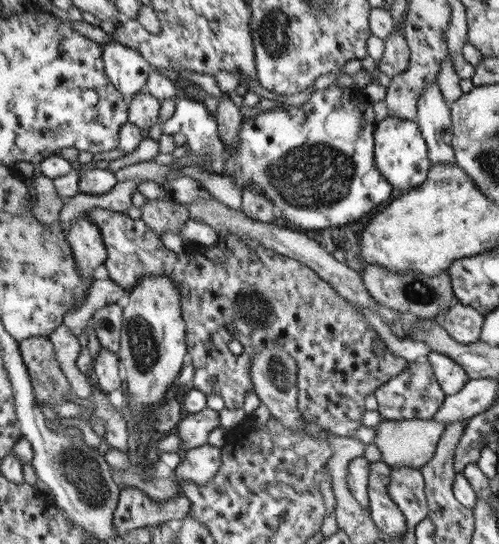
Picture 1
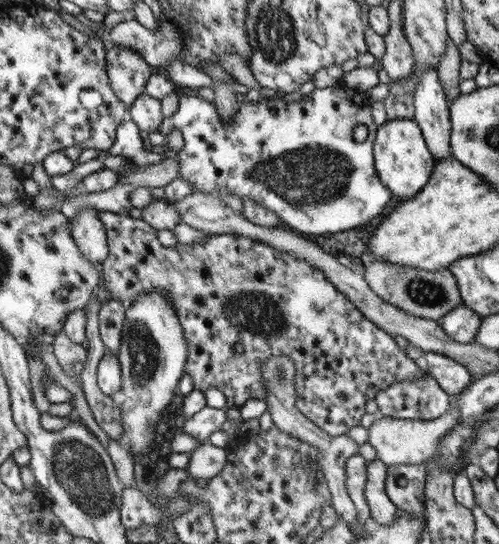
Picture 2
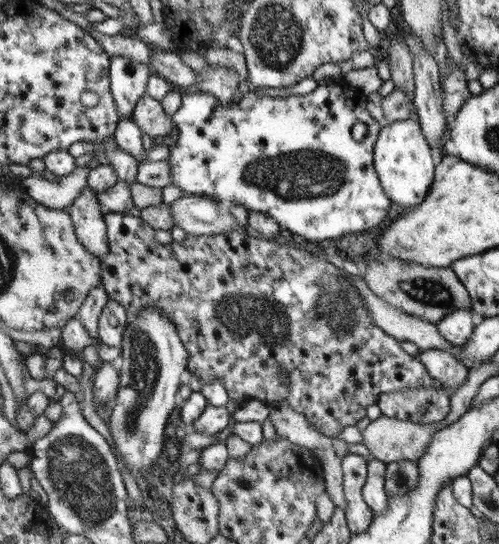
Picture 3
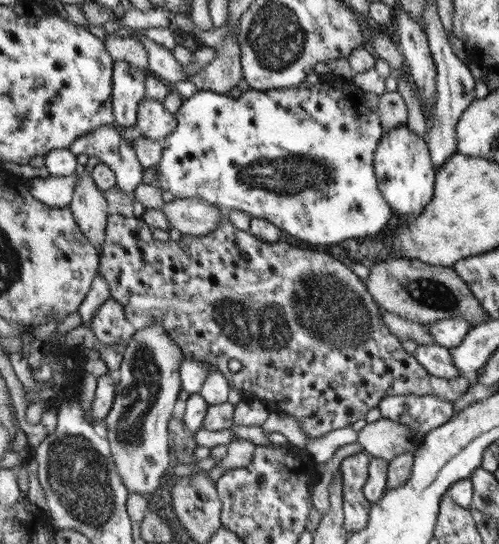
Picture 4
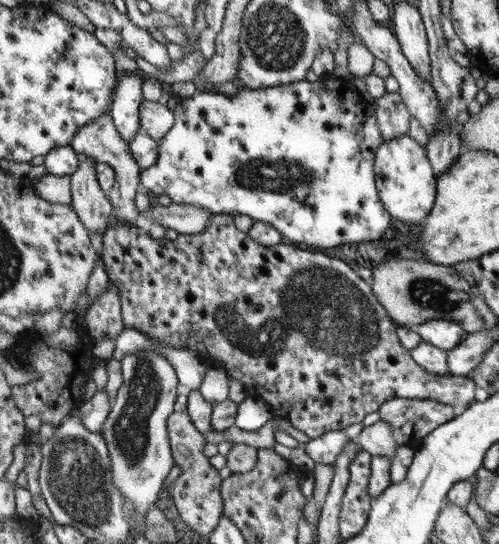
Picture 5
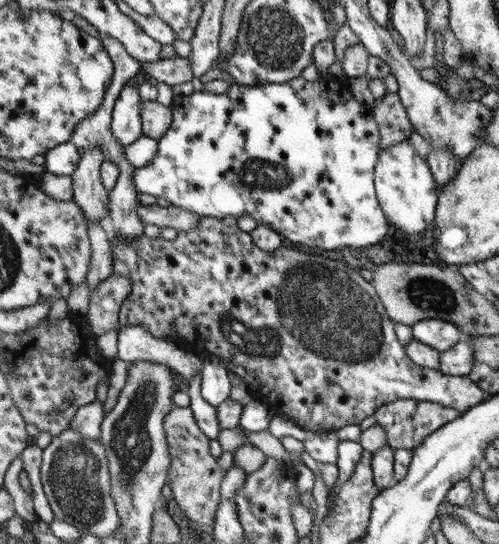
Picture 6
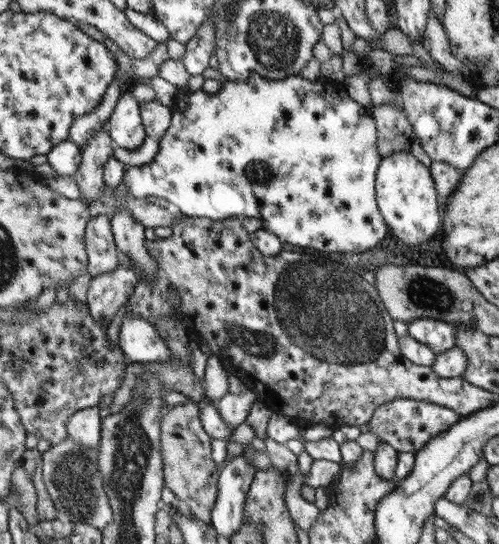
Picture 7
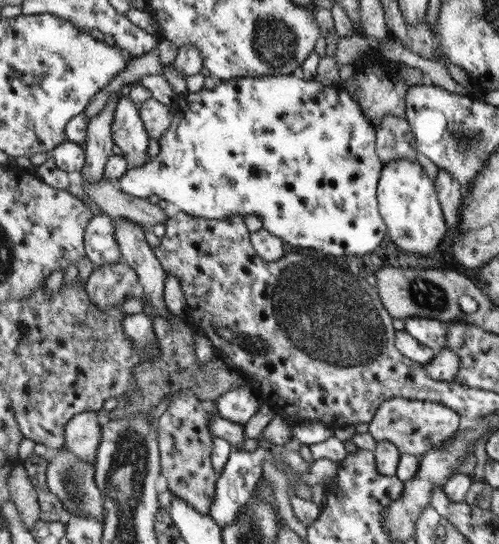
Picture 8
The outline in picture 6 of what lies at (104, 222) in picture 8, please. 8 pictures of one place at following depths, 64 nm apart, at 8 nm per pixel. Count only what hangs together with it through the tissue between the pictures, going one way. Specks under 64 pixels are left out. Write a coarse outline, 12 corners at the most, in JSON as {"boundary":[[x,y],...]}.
{"boundary":[[100,219],[88,225],[92,246],[87,283],[96,289],[113,273],[114,253]]}

